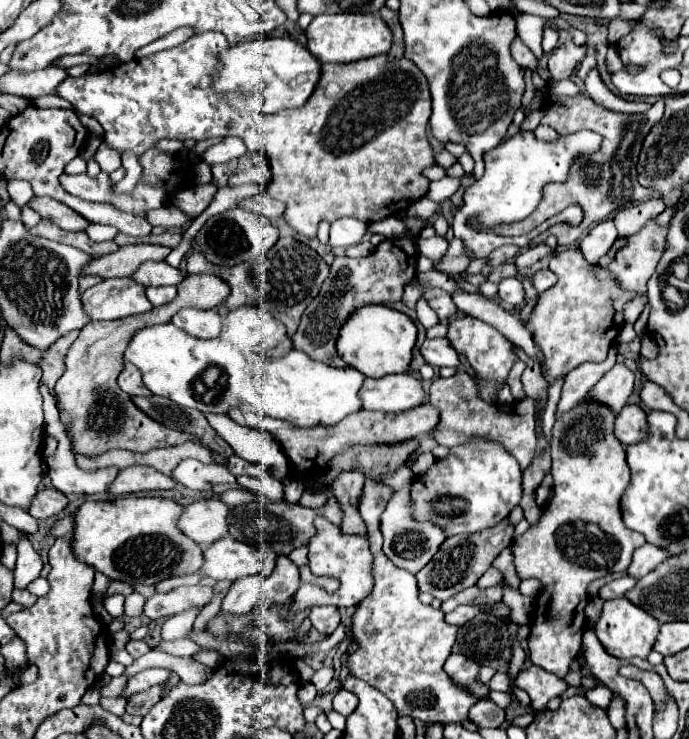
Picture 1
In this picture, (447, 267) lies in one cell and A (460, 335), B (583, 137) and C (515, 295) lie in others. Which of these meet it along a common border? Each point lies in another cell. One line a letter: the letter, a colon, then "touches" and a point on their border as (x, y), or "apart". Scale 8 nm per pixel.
A: apart
B: touches (463, 248)
C: apart

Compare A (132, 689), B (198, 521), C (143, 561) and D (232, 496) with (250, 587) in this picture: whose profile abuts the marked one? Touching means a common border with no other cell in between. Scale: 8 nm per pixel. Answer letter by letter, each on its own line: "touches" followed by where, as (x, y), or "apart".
A: apart
B: apart
C: apart
D: apart

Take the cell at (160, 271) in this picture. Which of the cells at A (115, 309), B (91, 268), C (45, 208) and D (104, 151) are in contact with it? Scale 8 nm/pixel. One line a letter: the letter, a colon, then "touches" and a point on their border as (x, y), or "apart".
A: touches (137, 282)
B: touches (145, 262)
C: apart
D: apart

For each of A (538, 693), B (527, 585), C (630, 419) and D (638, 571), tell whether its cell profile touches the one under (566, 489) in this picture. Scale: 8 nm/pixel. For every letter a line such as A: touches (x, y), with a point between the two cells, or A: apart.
A: touches (548, 671)
B: touches (536, 578)
C: touches (614, 435)
D: touches (632, 555)

